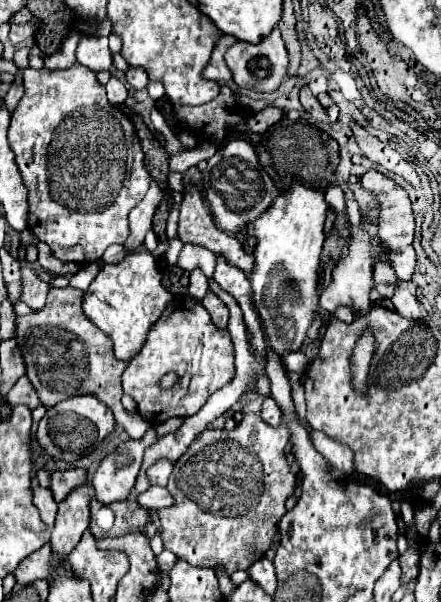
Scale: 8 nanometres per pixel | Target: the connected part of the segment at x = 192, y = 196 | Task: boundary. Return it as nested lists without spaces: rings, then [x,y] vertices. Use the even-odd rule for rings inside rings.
[[[183,184],[183,202],[179,206],[179,238],[181,238],[183,244],[191,242],[191,244],[207,248],[209,252],[213,252],[217,256],[223,256],[227,262],[231,262],[231,266],[237,266],[247,276],[251,276],[251,272],[253,272],[253,264],[255,264],[253,254],[245,254],[245,250],[243,250],[243,246],[241,246],[241,242],[237,238],[231,238],[229,234],[225,234],[223,230],[219,230],[215,226],[215,222],[211,220],[207,208],[203,204],[201,192],[193,184]]]

